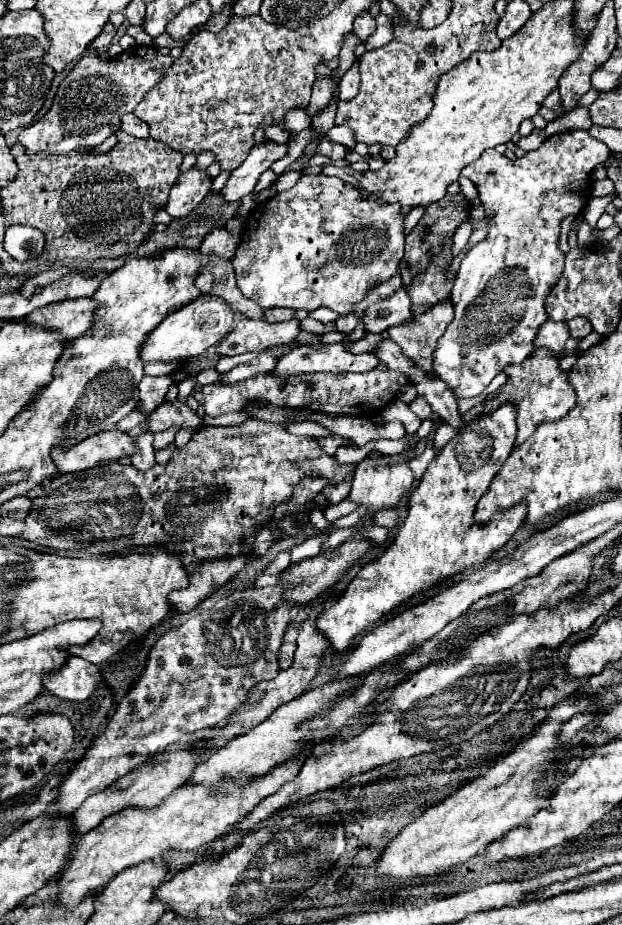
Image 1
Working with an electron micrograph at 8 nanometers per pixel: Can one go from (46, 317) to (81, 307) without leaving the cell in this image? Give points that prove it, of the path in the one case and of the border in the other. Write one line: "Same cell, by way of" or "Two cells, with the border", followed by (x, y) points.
Same cell, by way of (63, 309)

